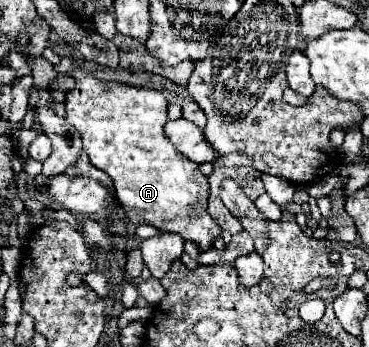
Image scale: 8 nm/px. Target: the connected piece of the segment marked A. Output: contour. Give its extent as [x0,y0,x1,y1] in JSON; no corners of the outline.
[56,58,220,250]

